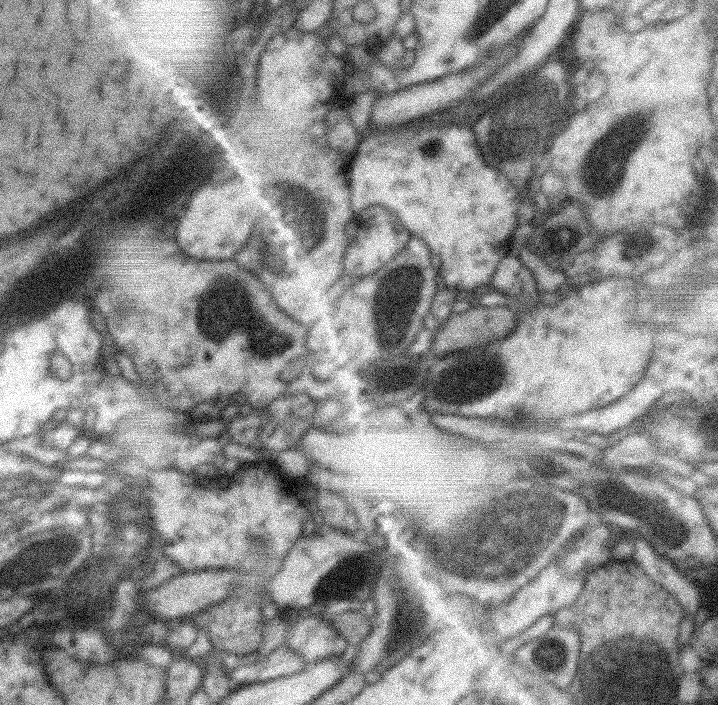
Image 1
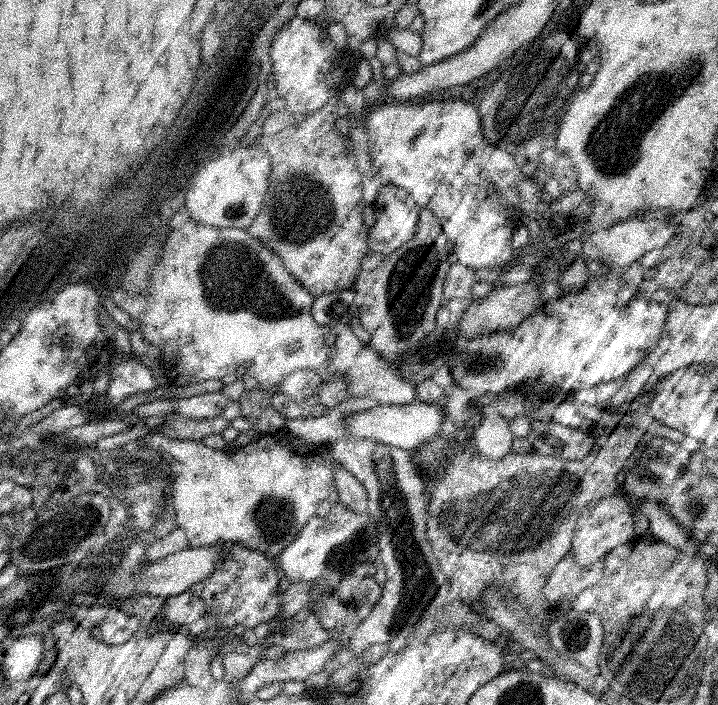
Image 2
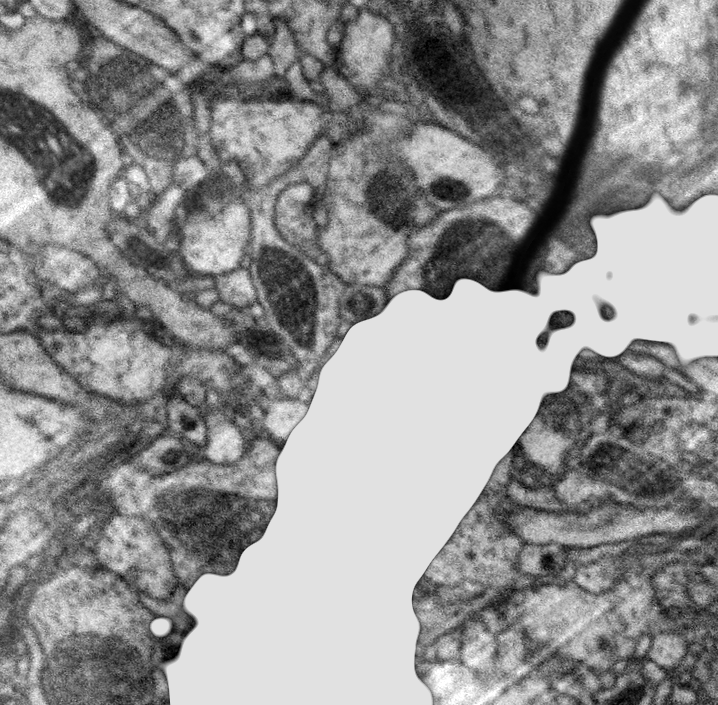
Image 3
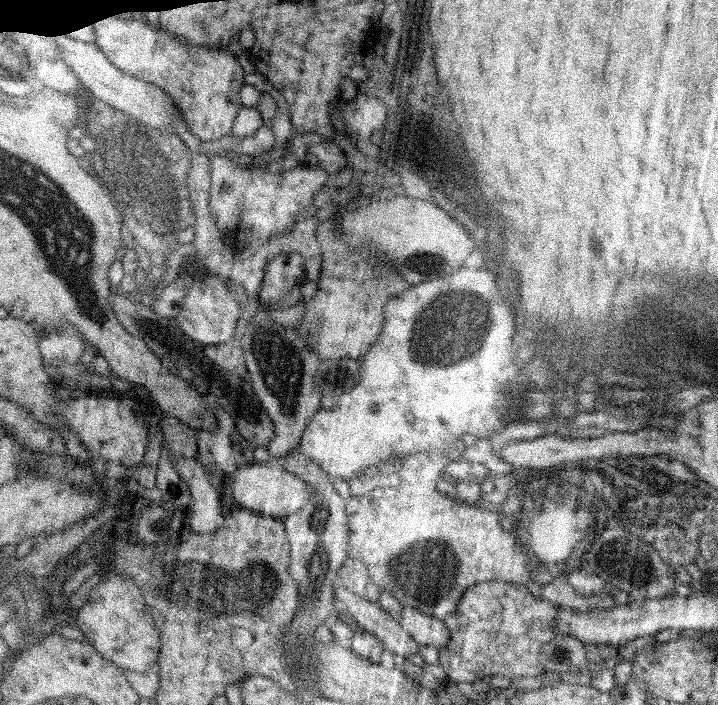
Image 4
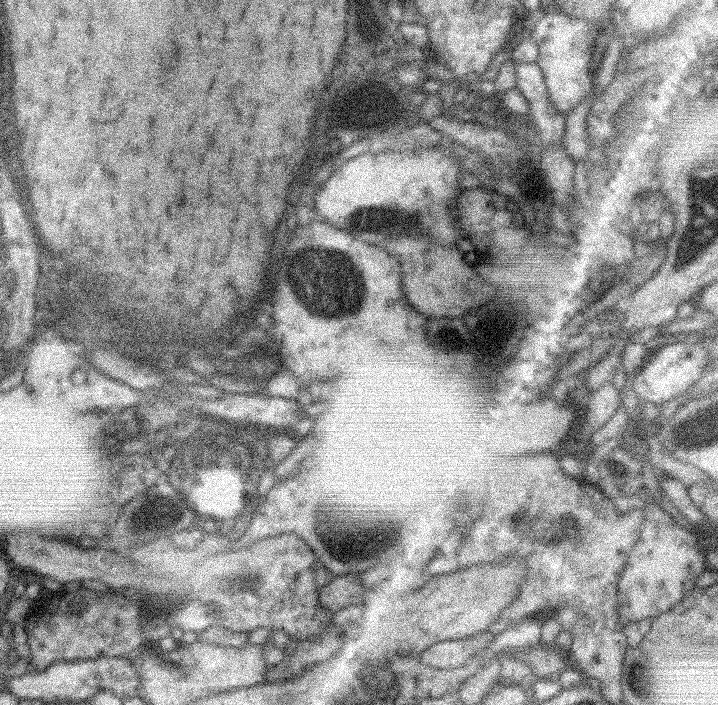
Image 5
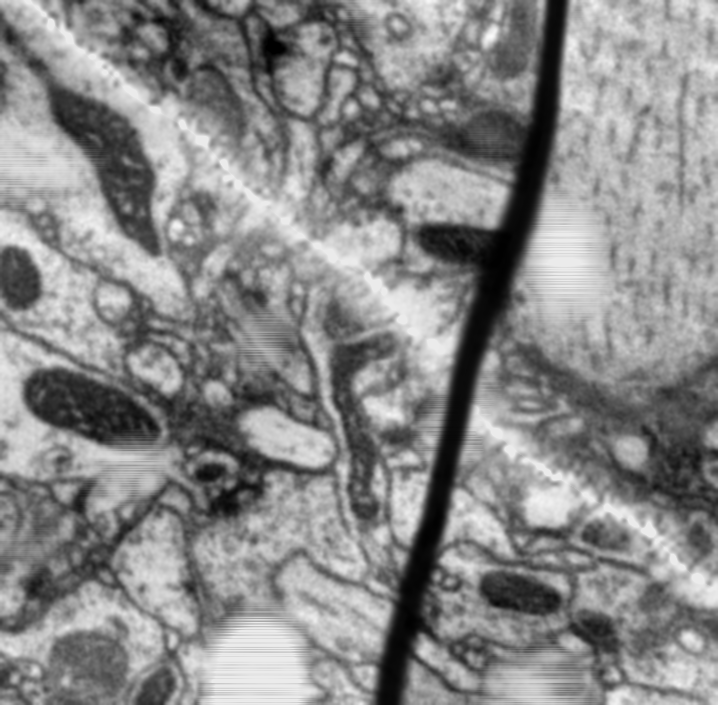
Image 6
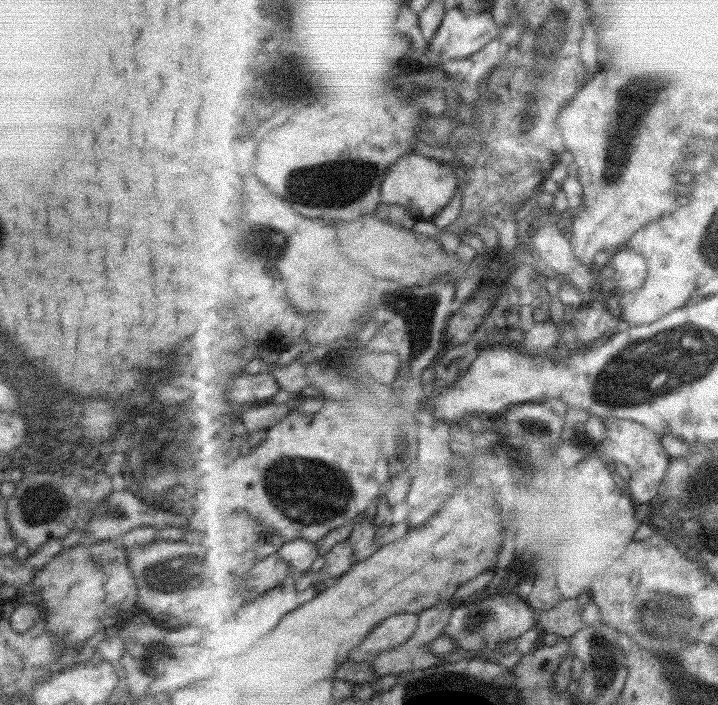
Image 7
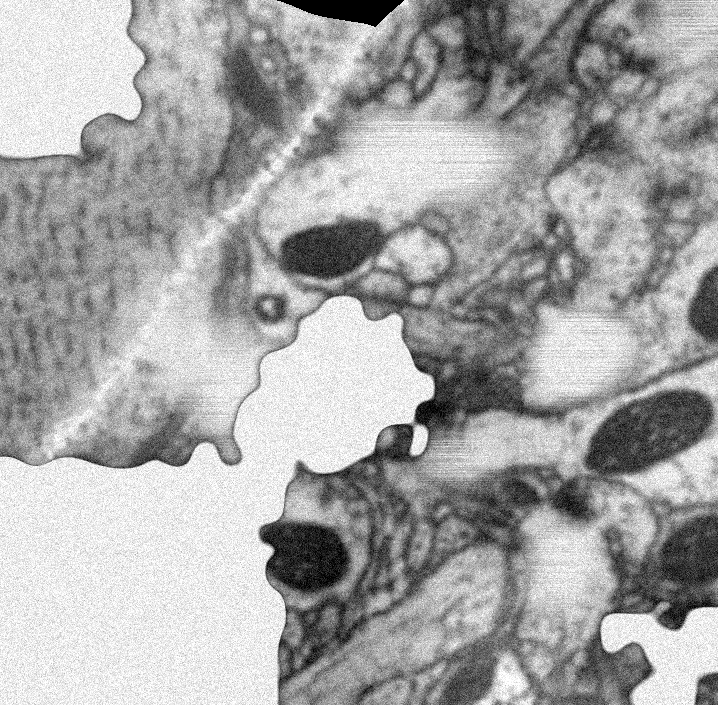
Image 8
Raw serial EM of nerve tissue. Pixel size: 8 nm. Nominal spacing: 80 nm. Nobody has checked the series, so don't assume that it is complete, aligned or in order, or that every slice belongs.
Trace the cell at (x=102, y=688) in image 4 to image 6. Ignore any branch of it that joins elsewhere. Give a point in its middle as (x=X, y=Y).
(x=94, y=642)

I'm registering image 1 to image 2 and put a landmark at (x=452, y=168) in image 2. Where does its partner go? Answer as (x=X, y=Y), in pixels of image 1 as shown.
(x=441, y=188)

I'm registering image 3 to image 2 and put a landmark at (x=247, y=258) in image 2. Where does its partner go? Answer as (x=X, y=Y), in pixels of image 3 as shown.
(x=456, y=241)

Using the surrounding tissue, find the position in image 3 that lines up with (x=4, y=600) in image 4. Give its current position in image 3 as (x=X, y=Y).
(x=19, y=536)

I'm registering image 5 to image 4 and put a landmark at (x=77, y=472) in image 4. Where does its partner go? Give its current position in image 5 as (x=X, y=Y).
(x=705, y=416)

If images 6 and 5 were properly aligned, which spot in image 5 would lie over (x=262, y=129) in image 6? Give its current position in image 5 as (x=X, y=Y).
(x=598, y=128)

